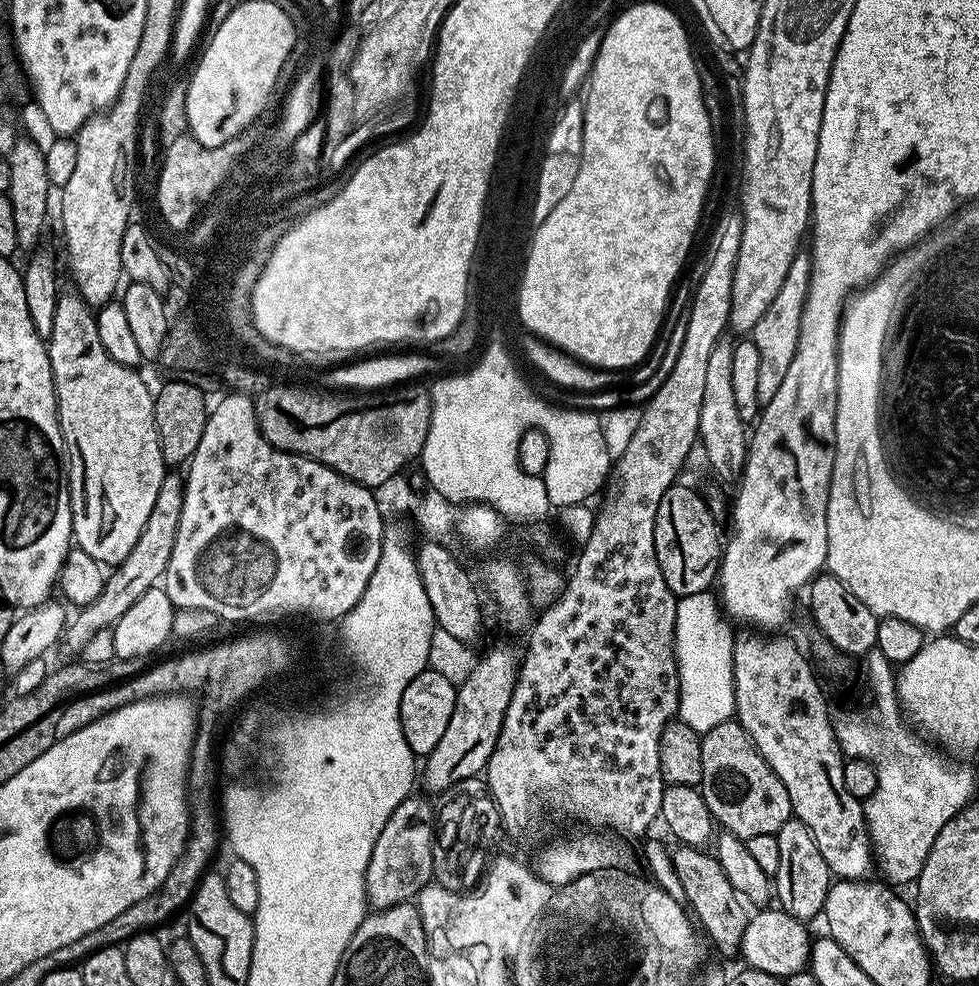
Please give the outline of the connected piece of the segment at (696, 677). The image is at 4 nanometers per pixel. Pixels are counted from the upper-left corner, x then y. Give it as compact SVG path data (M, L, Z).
M711 591L686 595L677 599L675 610L675 658L679 676L677 715L684 724L700 735L704 735L735 715L733 646L736 634L730 627L732 627L731 623L724 616L717 597Z

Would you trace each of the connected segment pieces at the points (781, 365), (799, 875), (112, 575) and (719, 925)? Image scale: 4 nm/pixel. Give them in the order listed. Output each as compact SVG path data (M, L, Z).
M798 254L794 262L790 262L790 270L786 270L786 278L782 278L782 286L762 318L752 327L750 339L758 346L758 402L763 406L774 398L774 393L782 386L786 378L786 370L790 370L790 362L794 362L794 354L798 350L798 334L802 326L802 310L806 302L806 294L812 277L812 258L808 254Z
M787 820L776 831L776 837L779 861L774 877L775 903L795 920L811 922L815 916L817 919L823 913L826 894L834 883L832 871L826 866L826 858L822 858L810 830L806 830L806 826L800 820Z
M165 475L162 482L162 490L158 490L158 499L154 501L154 507L150 509L150 519L146 521L146 530L138 534L138 542L134 542L134 550L126 554L122 563L115 565L107 573L102 594L94 598L86 607L79 609L76 617L67 621L62 637L62 648L72 654L79 654L84 649L86 642L90 642L93 634L98 630L111 628L146 594L146 590L157 587L163 581L164 571L170 562L170 554L174 554L174 538L178 538L178 522L182 520L182 502L184 501L185 477Z
M677 843L675 847L676 849L673 847L670 852L673 870L682 884L682 890L685 891L685 901L691 915L698 921L703 935L710 944L712 939L712 944L718 951L735 953L739 949L740 939L749 918L749 913L744 912L745 905L741 897L734 890L734 886L730 886L730 878L726 878L715 855L708 853L707 856L707 851L691 848L689 844Z

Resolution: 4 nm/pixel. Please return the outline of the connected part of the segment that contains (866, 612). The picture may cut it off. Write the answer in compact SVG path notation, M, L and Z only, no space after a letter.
M824 570L812 577L807 585L808 608L812 611L812 620L816 623L815 631L828 639L840 652L851 658L864 658L876 648L879 619L851 592L848 586L833 576L831 571Z

